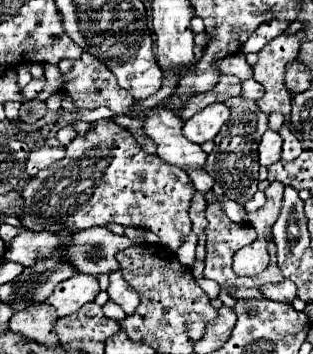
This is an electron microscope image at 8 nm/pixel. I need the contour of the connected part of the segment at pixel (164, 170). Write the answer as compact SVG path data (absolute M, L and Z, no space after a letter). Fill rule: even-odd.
M99 120L93 124L93 128L83 134L75 136L65 146L65 158L51 164L51 168L45 168L43 172L37 172L25 186L23 186L23 216L21 226L31 232L59 232L59 230L87 230L93 226L107 226L111 222L121 226L133 226L133 228L145 228L155 232L161 238L161 244L175 252L181 246L183 236L191 232L191 220L189 220L189 204L193 198L193 184L189 176L171 164L165 164L159 160L159 156L149 156L143 152L143 148L135 142L135 138L121 126L117 126L113 120Z

